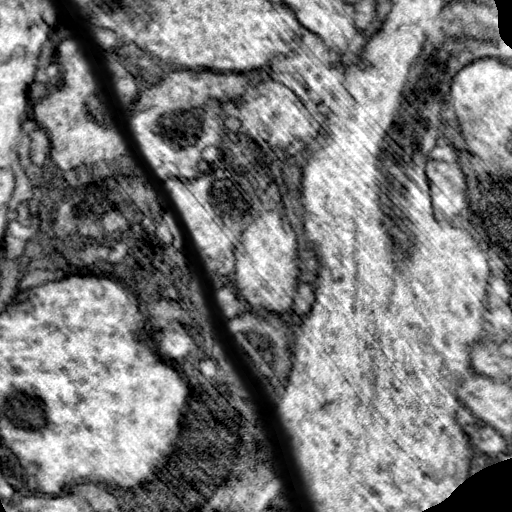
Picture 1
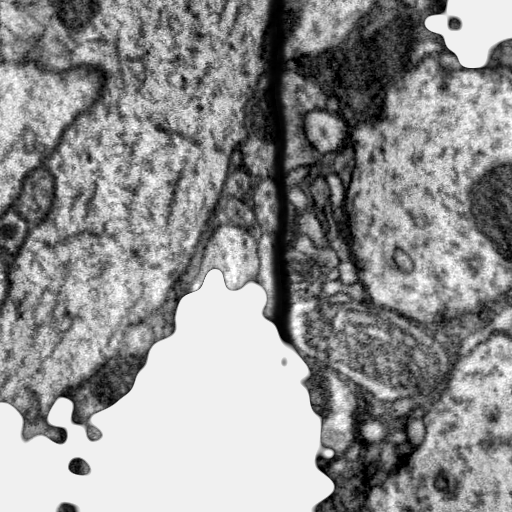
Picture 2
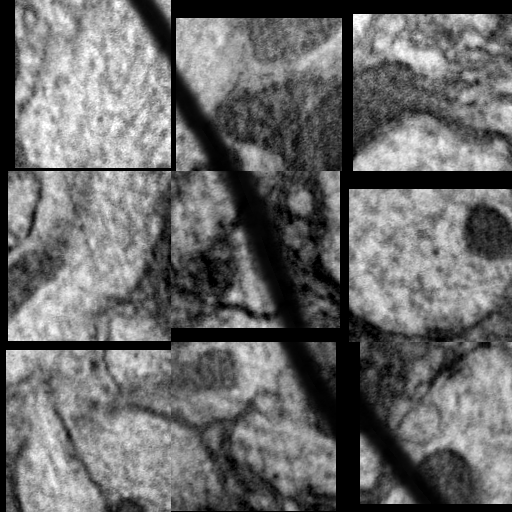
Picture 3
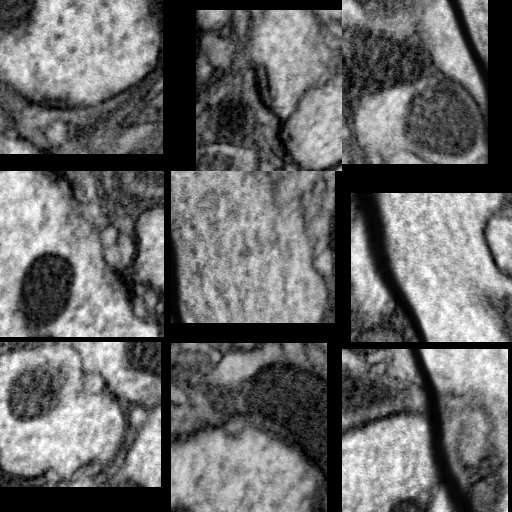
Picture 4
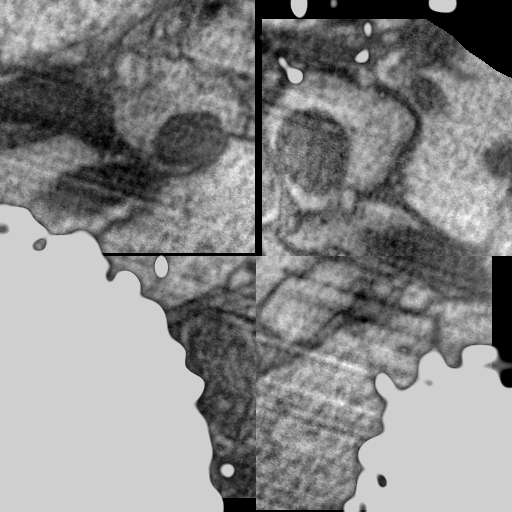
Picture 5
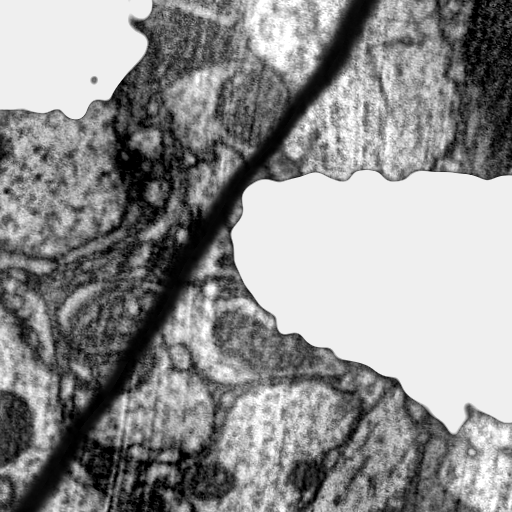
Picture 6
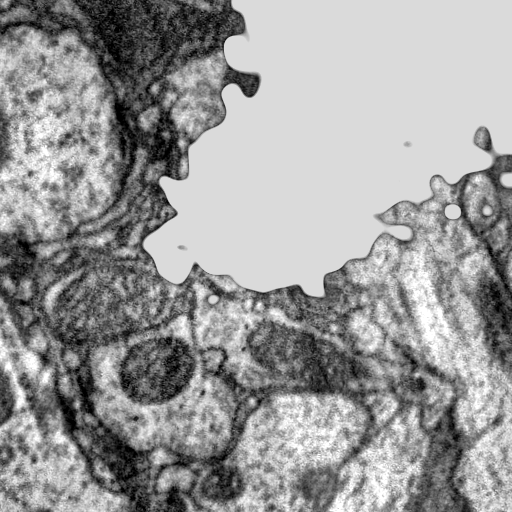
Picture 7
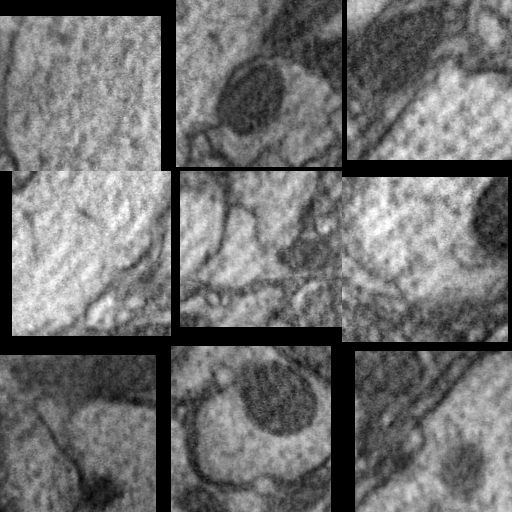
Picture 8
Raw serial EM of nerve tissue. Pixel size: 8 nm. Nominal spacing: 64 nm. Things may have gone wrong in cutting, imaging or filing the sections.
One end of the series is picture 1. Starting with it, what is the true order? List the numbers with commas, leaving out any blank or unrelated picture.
1, 3, 4, 6, 7, 8, 5, 2

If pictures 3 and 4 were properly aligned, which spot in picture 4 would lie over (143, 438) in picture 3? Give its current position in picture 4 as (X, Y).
(398, 439)

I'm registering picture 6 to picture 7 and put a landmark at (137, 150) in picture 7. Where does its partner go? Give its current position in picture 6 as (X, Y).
(143, 169)

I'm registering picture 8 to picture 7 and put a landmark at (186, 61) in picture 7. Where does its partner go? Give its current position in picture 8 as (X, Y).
(328, 83)

